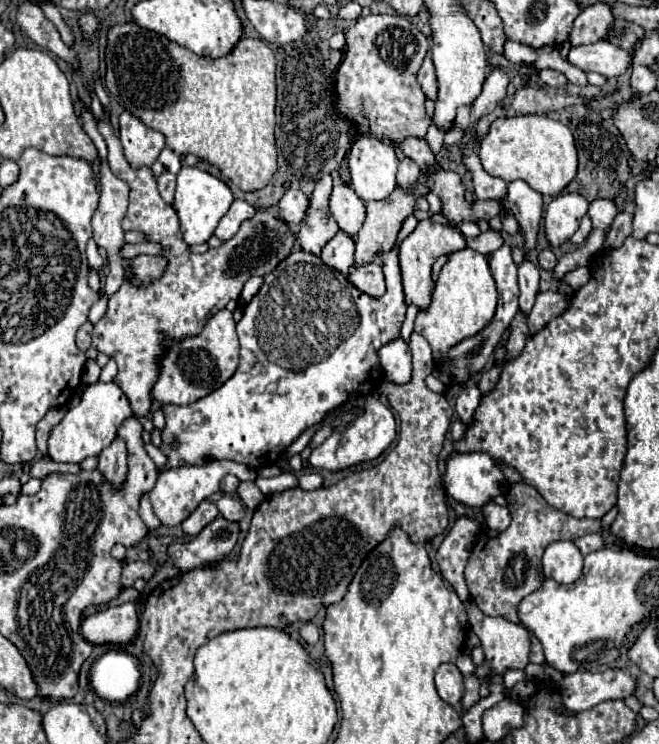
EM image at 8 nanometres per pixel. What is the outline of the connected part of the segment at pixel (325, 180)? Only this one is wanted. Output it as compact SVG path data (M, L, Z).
M327 173L317 181L315 191L309 199L309 209L305 213L305 219L301 221L299 231L295 231L299 247L307 253L319 255L323 245L329 239L333 239L333 235L337 235L339 231L337 221L333 219L329 209L331 191L333 191L333 175Z

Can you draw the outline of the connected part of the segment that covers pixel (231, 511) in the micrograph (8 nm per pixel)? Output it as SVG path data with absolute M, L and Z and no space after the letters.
M223 495L217 501L217 509L227 521L241 521L245 515L245 507L243 507L241 499L235 495Z

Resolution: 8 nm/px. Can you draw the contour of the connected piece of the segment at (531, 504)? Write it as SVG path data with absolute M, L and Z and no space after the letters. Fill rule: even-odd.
M511 485L505 495L507 507L511 511L511 525L503 533L481 535L471 551L469 563L465 567L465 583L477 607L489 617L503 617L511 623L519 623L517 605L523 597L533 593L545 577L541 575L541 555L547 545L559 539L575 539L587 533L599 533L599 519L573 519L549 503L529 485Z

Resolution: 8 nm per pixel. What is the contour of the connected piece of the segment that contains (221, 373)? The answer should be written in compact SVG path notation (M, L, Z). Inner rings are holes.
M227 309L217 311L203 327L201 335L193 339L183 339L177 347L171 347L165 353L165 363L161 363L161 375L153 385L153 397L161 405L189 405L197 399L213 393L221 387L237 369L239 359L239 339L235 331L233 315Z

